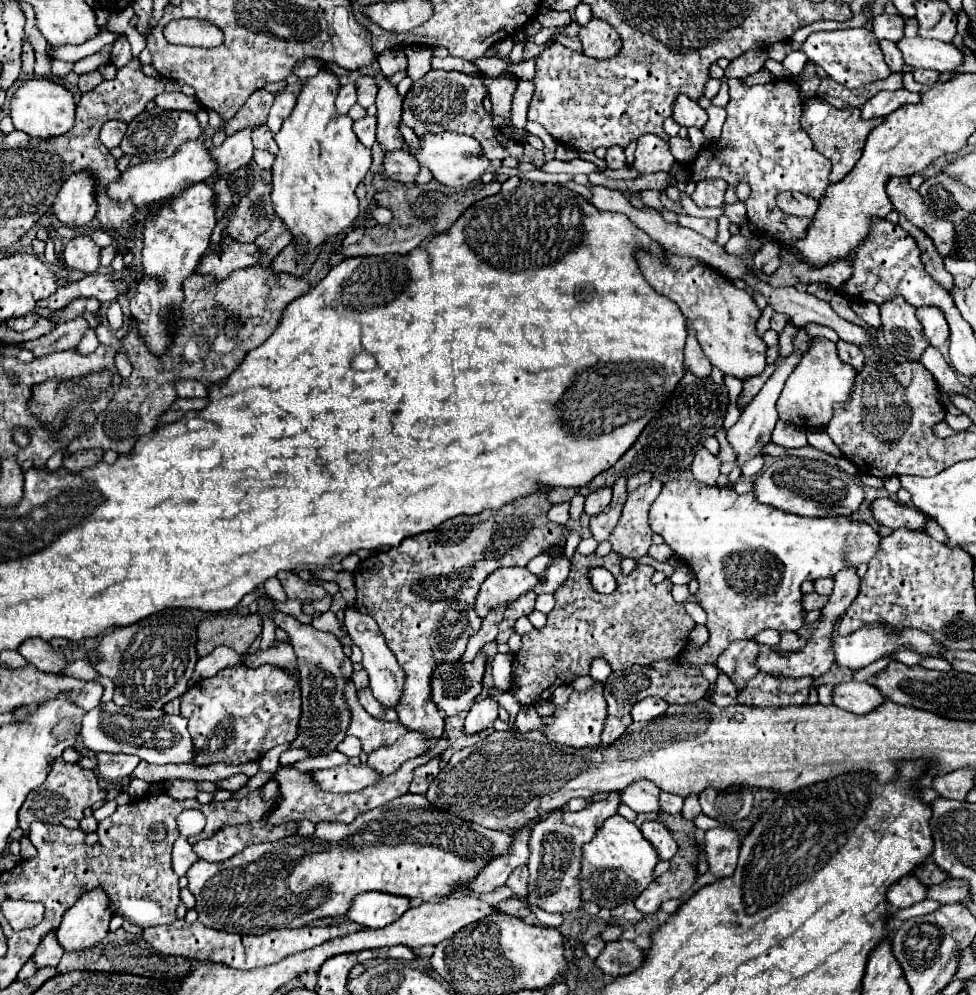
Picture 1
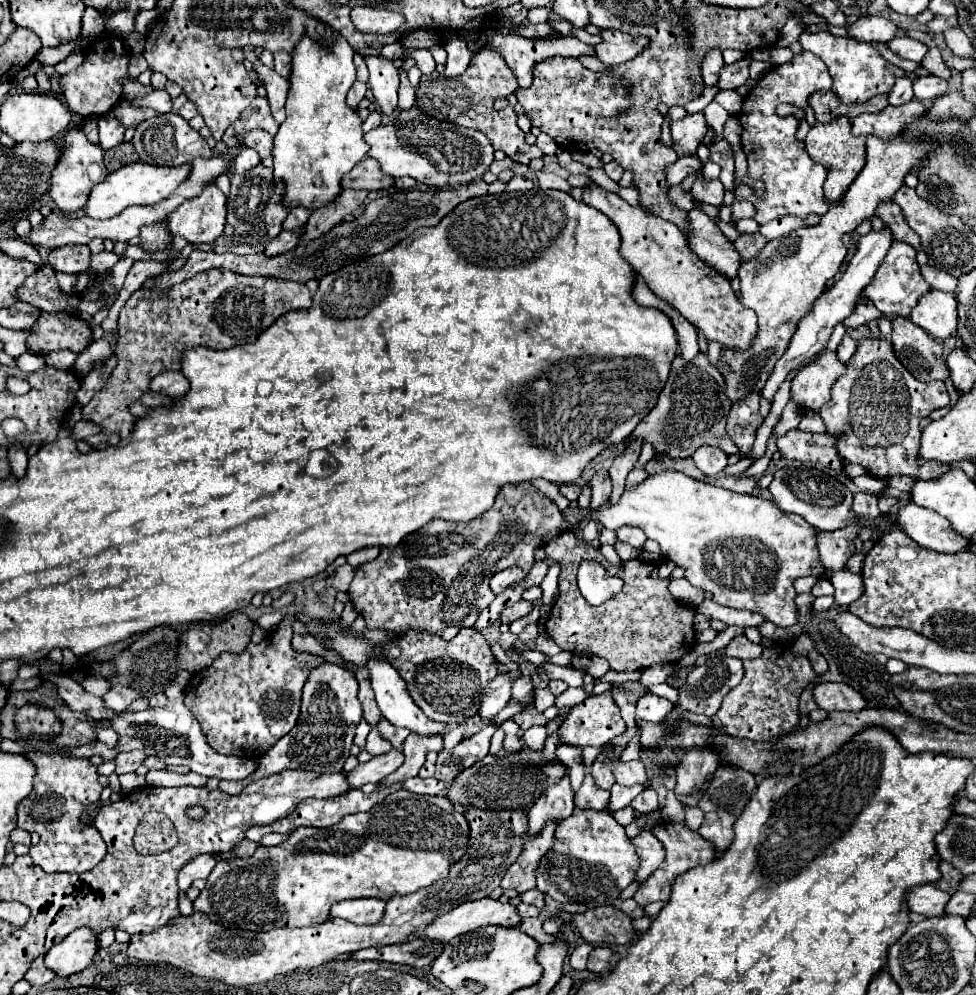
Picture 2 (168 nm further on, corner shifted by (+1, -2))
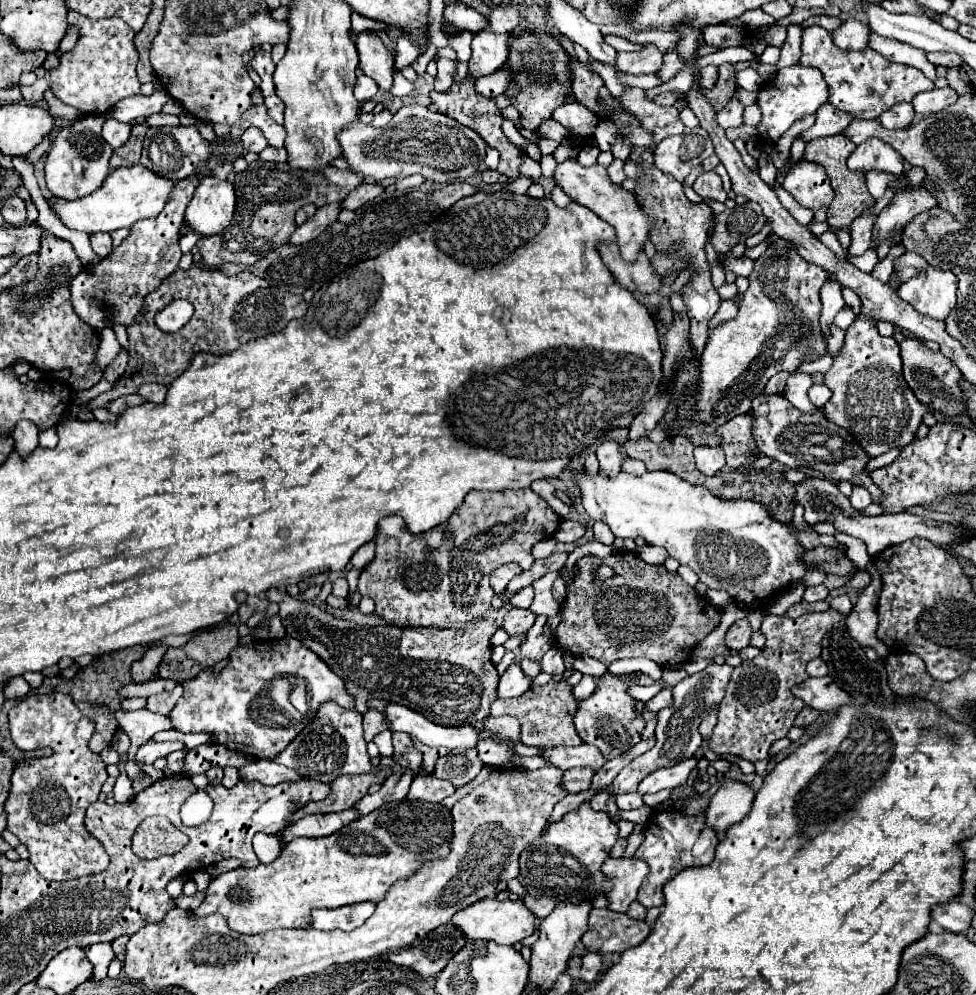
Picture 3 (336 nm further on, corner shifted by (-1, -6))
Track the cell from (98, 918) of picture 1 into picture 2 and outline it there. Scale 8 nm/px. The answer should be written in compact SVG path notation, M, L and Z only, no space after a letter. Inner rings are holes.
M80 927L46 953L46 967L56 975L66 977L86 969L96 951L98 935L90 927Z

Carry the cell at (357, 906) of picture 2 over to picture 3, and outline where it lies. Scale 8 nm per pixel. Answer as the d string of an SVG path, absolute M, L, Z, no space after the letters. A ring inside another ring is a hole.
M354 903L338 909L314 909L310 929L352 931L360 927L374 913L374 909L376 909L376 903Z

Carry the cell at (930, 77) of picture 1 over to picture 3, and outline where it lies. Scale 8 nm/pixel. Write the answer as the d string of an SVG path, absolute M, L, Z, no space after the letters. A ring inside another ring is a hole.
M946 87L946 89L932 89L928 93L918 93L912 99L912 105L916 113L938 113L948 105L952 105L956 99L958 99L956 91Z

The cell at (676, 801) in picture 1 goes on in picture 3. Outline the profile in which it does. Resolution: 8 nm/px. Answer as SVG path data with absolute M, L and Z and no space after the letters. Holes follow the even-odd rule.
M624 793L624 795L616 795L616 805L618 805L618 809L638 809L638 807L642 807L644 803L642 803L642 795L638 795L638 793Z

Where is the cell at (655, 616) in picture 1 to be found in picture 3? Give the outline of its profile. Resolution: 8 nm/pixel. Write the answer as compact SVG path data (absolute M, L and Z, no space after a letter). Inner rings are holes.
M630 551L614 553L604 559L582 557L576 565L578 575L568 587L568 603L562 621L556 629L556 639L560 647L572 651L574 655L590 655L606 665L624 657L646 657L662 667L676 669L690 659L692 649L720 623L722 609L710 605L706 599L700 599L696 595L696 589L686 585L678 571L666 571L662 565L648 565ZM602 565L610 565L614 569L614 577L604 583L598 583L594 579L594 573Z

